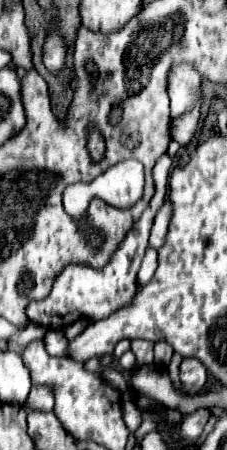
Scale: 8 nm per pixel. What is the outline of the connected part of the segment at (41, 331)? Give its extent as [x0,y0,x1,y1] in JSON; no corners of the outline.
[16,323,48,353]

